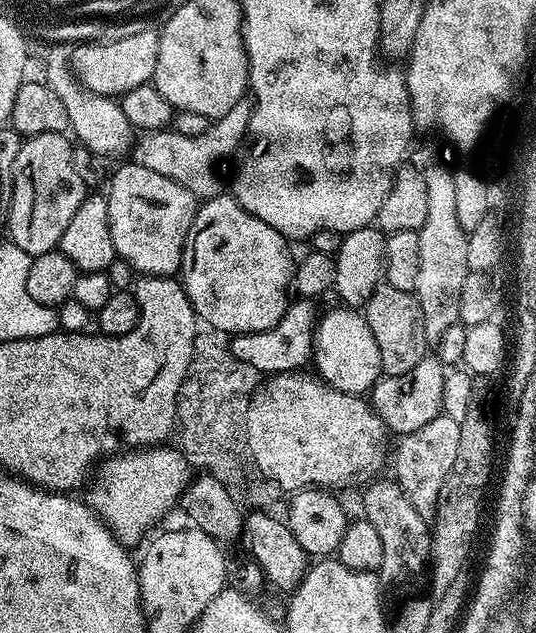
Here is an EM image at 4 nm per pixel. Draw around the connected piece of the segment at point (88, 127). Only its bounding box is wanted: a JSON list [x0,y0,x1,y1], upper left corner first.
[43,44,131,154]

